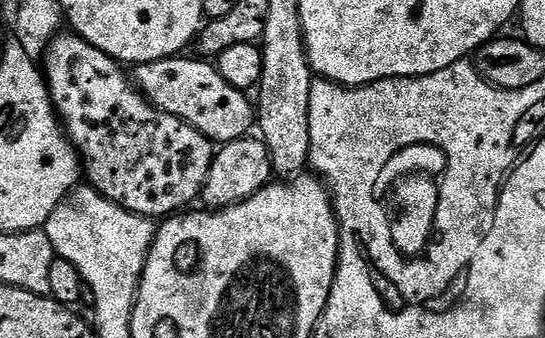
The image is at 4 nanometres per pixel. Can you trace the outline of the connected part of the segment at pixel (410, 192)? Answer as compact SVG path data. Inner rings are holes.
M413 144L411 147L398 149L395 158L391 158L381 168L376 178L375 192L379 198L386 197L386 190L394 190L394 199L402 207L397 219L390 221L387 234L392 238L393 245L407 258L422 255L432 239L435 214L438 210L438 194L440 189L431 179L440 177L445 170L446 156L441 148L431 144ZM409 170L423 170L430 178L414 177L411 181L399 180L396 186L391 183L393 178L401 178L401 174Z

